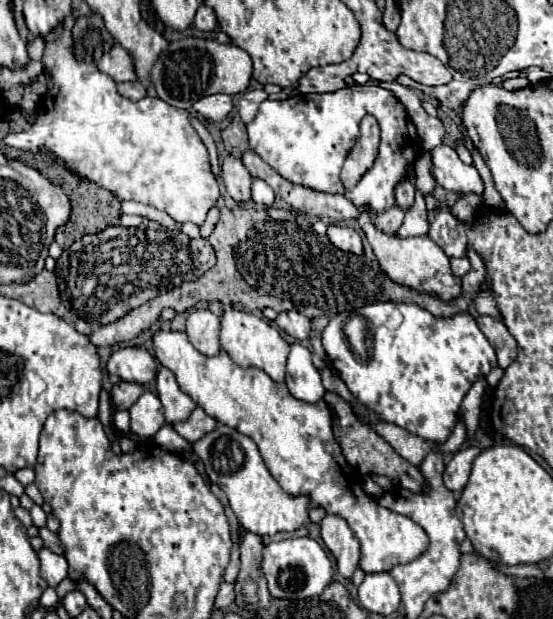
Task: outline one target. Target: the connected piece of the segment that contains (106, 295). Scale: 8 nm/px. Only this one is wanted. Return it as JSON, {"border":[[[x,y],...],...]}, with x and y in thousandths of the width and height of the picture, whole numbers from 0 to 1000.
{"border":[[[201,363],[172,380],[154,380],[143,389],[136,389],[125,402],[110,409],[99,428],[99,444],[110,470],[110,483],[118,493],[157,522],[193,525],[222,509],[230,509],[237,499],[280,483],[288,473],[298,473],[313,464],[324,464],[327,457],[360,451],[371,438],[378,438],[389,428],[389,409],[385,399],[374,393],[374,386],[342,386],[335,376],[302,373],[302,370],[255,370],[255,367],[219,367]]]}

